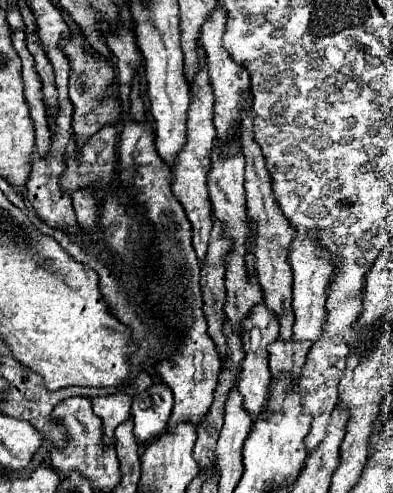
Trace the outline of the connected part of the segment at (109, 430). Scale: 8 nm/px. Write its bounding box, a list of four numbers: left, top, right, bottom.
[92,391,132,445]

